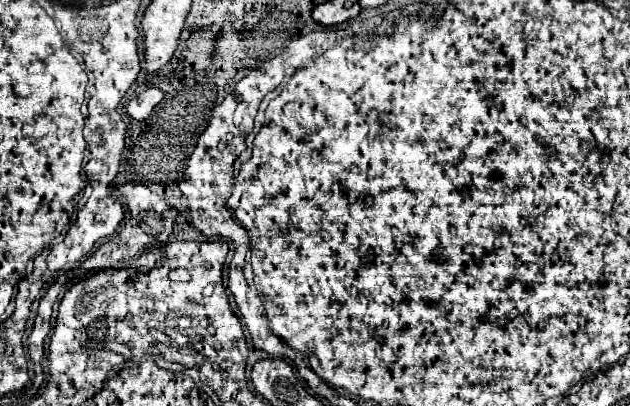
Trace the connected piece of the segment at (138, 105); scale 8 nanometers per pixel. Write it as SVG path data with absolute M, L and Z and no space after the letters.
M149 87L149 89L145 89L139 97L135 97L135 99L129 101L131 107L127 109L127 113L129 113L129 117L133 117L133 119L137 119L137 121L147 119L161 99L163 99L163 91L161 91L159 87Z

